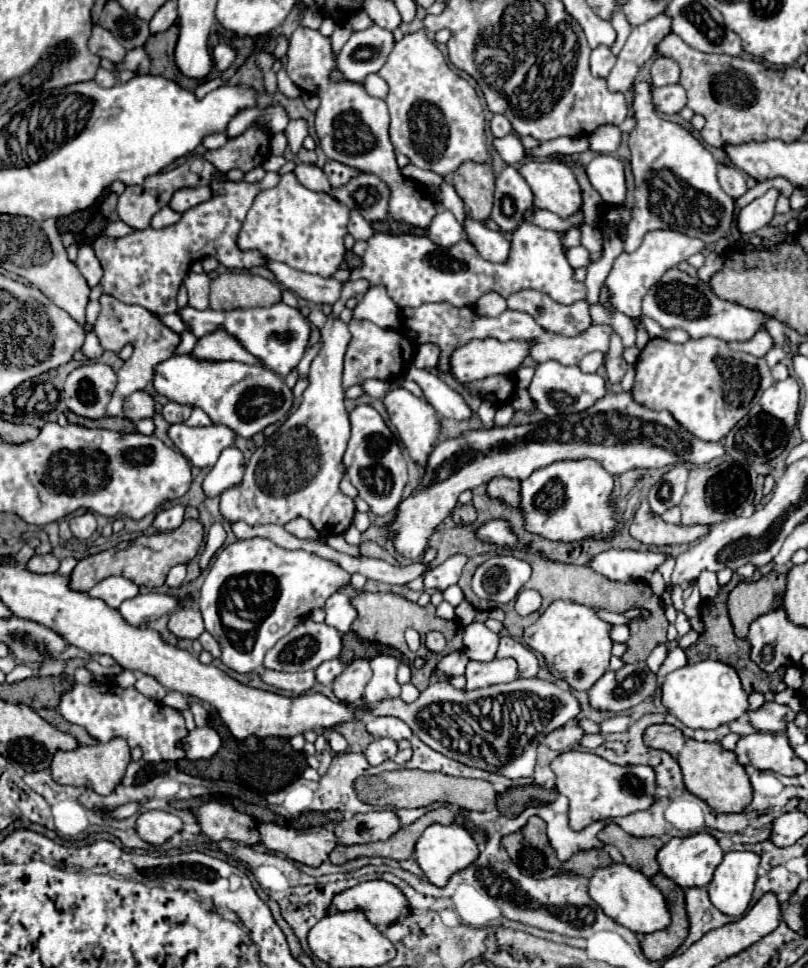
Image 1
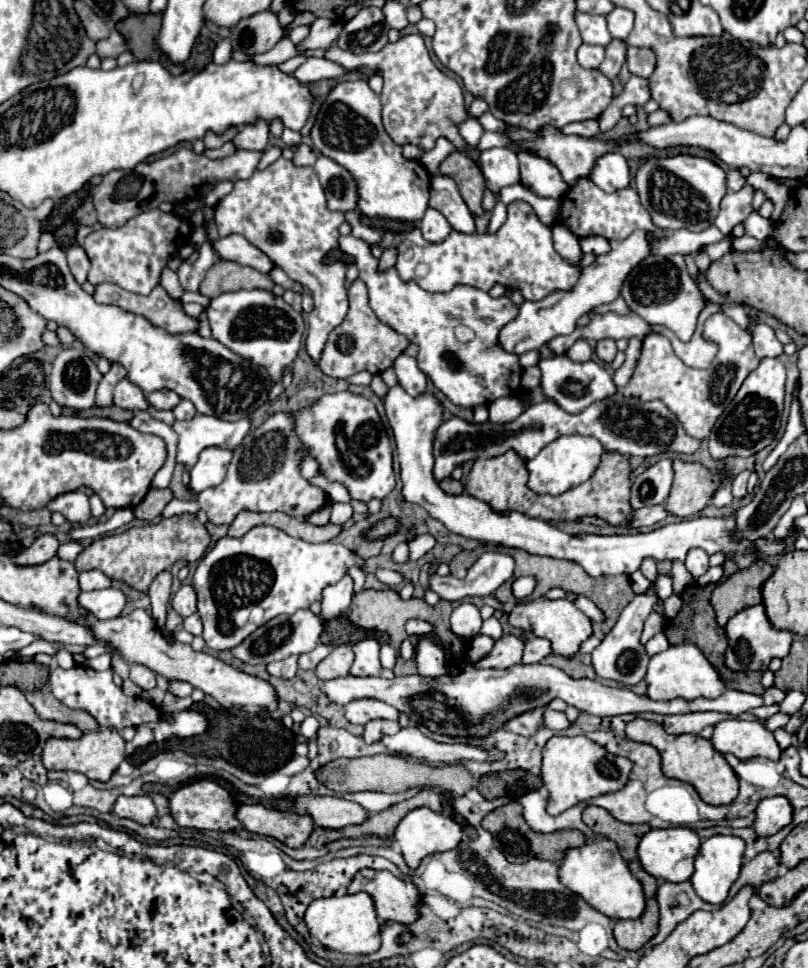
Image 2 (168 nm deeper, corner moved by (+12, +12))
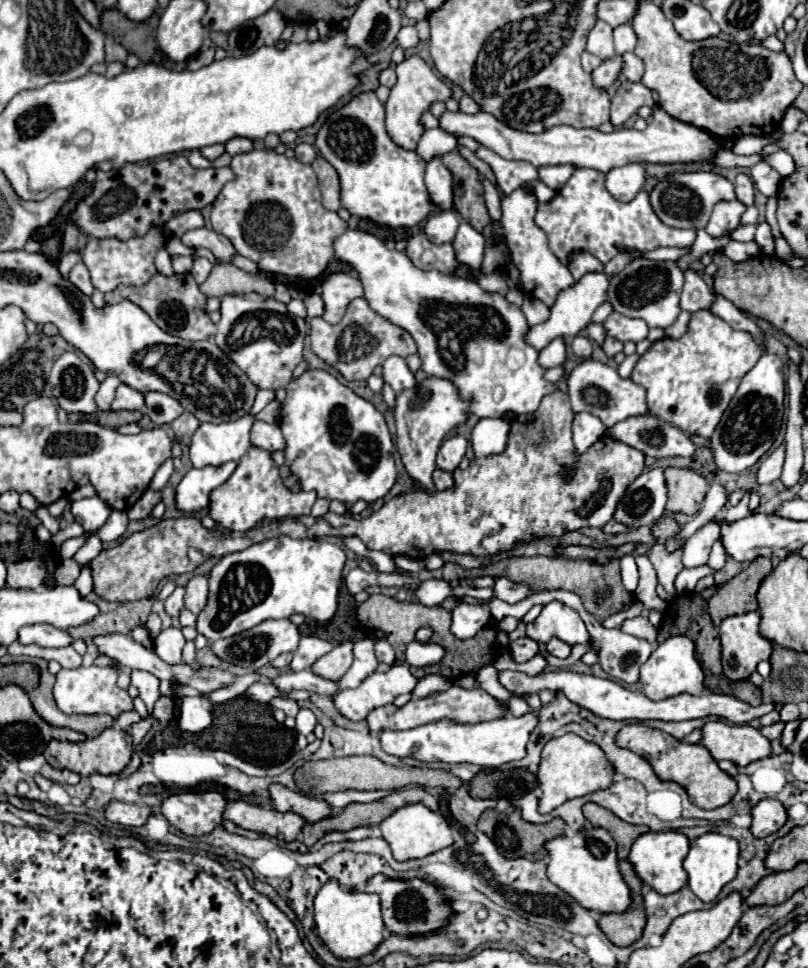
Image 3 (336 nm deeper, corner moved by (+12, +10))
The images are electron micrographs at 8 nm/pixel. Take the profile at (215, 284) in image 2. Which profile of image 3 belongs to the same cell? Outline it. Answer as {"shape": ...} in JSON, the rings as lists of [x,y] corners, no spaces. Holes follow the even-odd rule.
{"shape":[[[220,262],[212,268],[210,276],[204,284],[200,284],[200,290],[206,296],[218,296],[224,294],[242,294],[242,292],[258,292],[262,296],[274,296],[274,282],[262,274],[248,274],[228,262]]]}

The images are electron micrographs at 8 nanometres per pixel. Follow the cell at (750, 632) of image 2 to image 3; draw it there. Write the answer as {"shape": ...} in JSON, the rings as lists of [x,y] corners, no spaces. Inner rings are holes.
{"shape":[[[748,612],[748,614],[724,618],[724,622],[718,628],[722,642],[722,666],[724,666],[724,674],[730,680],[746,680],[756,670],[758,662],[768,660],[772,654],[772,642],[758,634],[758,622],[760,622],[758,612]]]}

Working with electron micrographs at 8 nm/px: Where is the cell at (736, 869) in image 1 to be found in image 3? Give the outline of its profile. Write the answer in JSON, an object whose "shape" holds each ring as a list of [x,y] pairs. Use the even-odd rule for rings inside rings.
{"shape":[[[706,832],[698,836],[690,844],[690,852],[684,860],[684,870],[688,872],[688,886],[690,890],[702,900],[702,902],[712,902],[724,884],[728,884],[738,870],[738,842],[730,836],[718,834],[718,832]]]}

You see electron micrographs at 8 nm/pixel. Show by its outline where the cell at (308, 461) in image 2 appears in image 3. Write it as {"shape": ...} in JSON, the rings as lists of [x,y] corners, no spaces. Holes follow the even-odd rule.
{"shape":[[[254,420],[250,430],[250,444],[262,450],[284,450],[286,446],[278,424],[268,424],[262,420]]]}

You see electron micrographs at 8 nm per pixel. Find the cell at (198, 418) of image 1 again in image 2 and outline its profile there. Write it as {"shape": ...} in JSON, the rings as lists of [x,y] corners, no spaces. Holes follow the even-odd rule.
{"shape":[[[182,400],[172,412],[174,412],[176,420],[190,420],[190,418],[194,418],[198,414],[196,408],[194,408],[194,404],[188,402],[188,400]]]}

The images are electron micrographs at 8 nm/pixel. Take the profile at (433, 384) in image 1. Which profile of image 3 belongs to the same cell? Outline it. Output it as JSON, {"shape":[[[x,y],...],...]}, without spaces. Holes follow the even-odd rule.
{"shape":[[[390,356],[390,358],[382,364],[382,368],[384,368],[384,374],[382,374],[384,382],[390,384],[396,394],[400,394],[400,392],[406,390],[406,388],[414,388],[414,386],[416,386],[416,378],[414,378],[414,374],[408,370],[404,358],[400,358],[400,356]]]}

